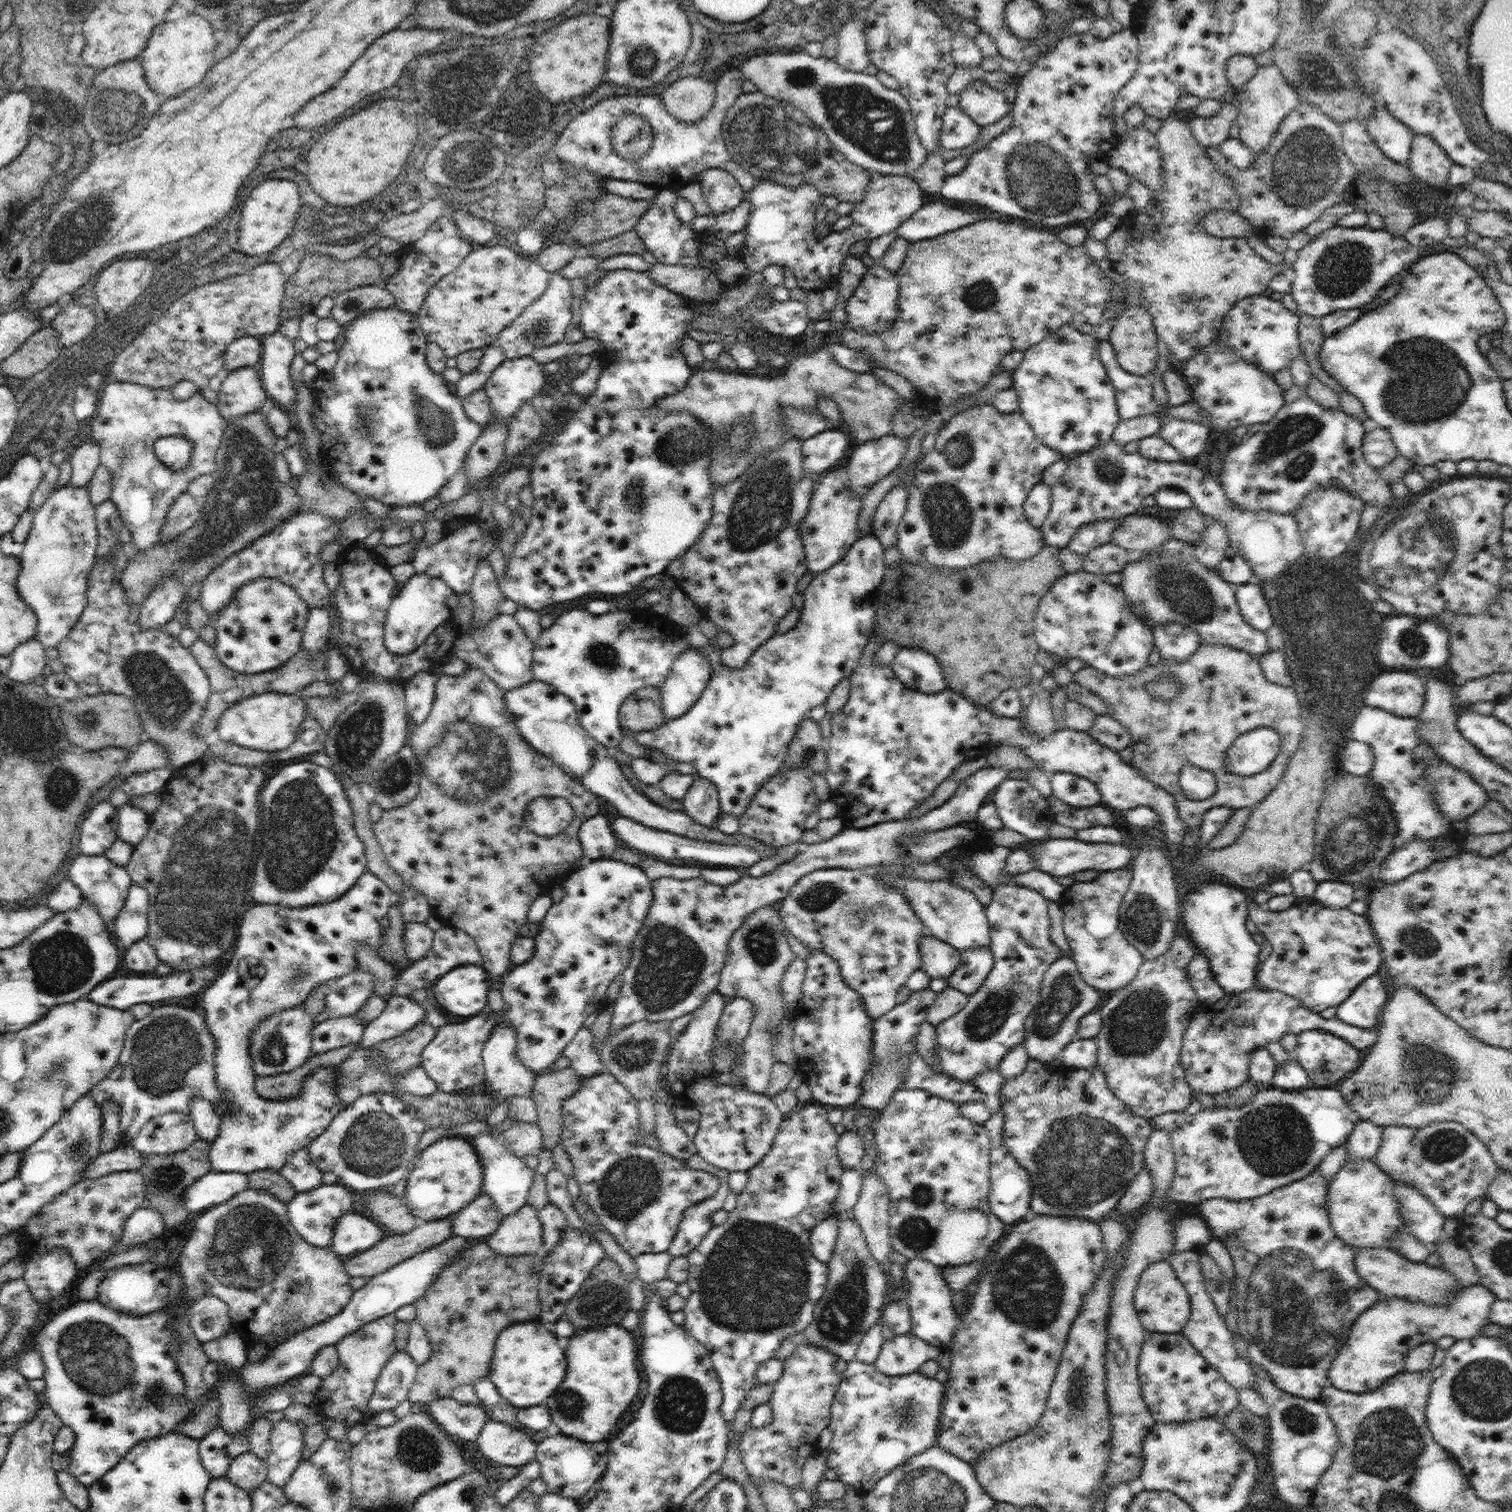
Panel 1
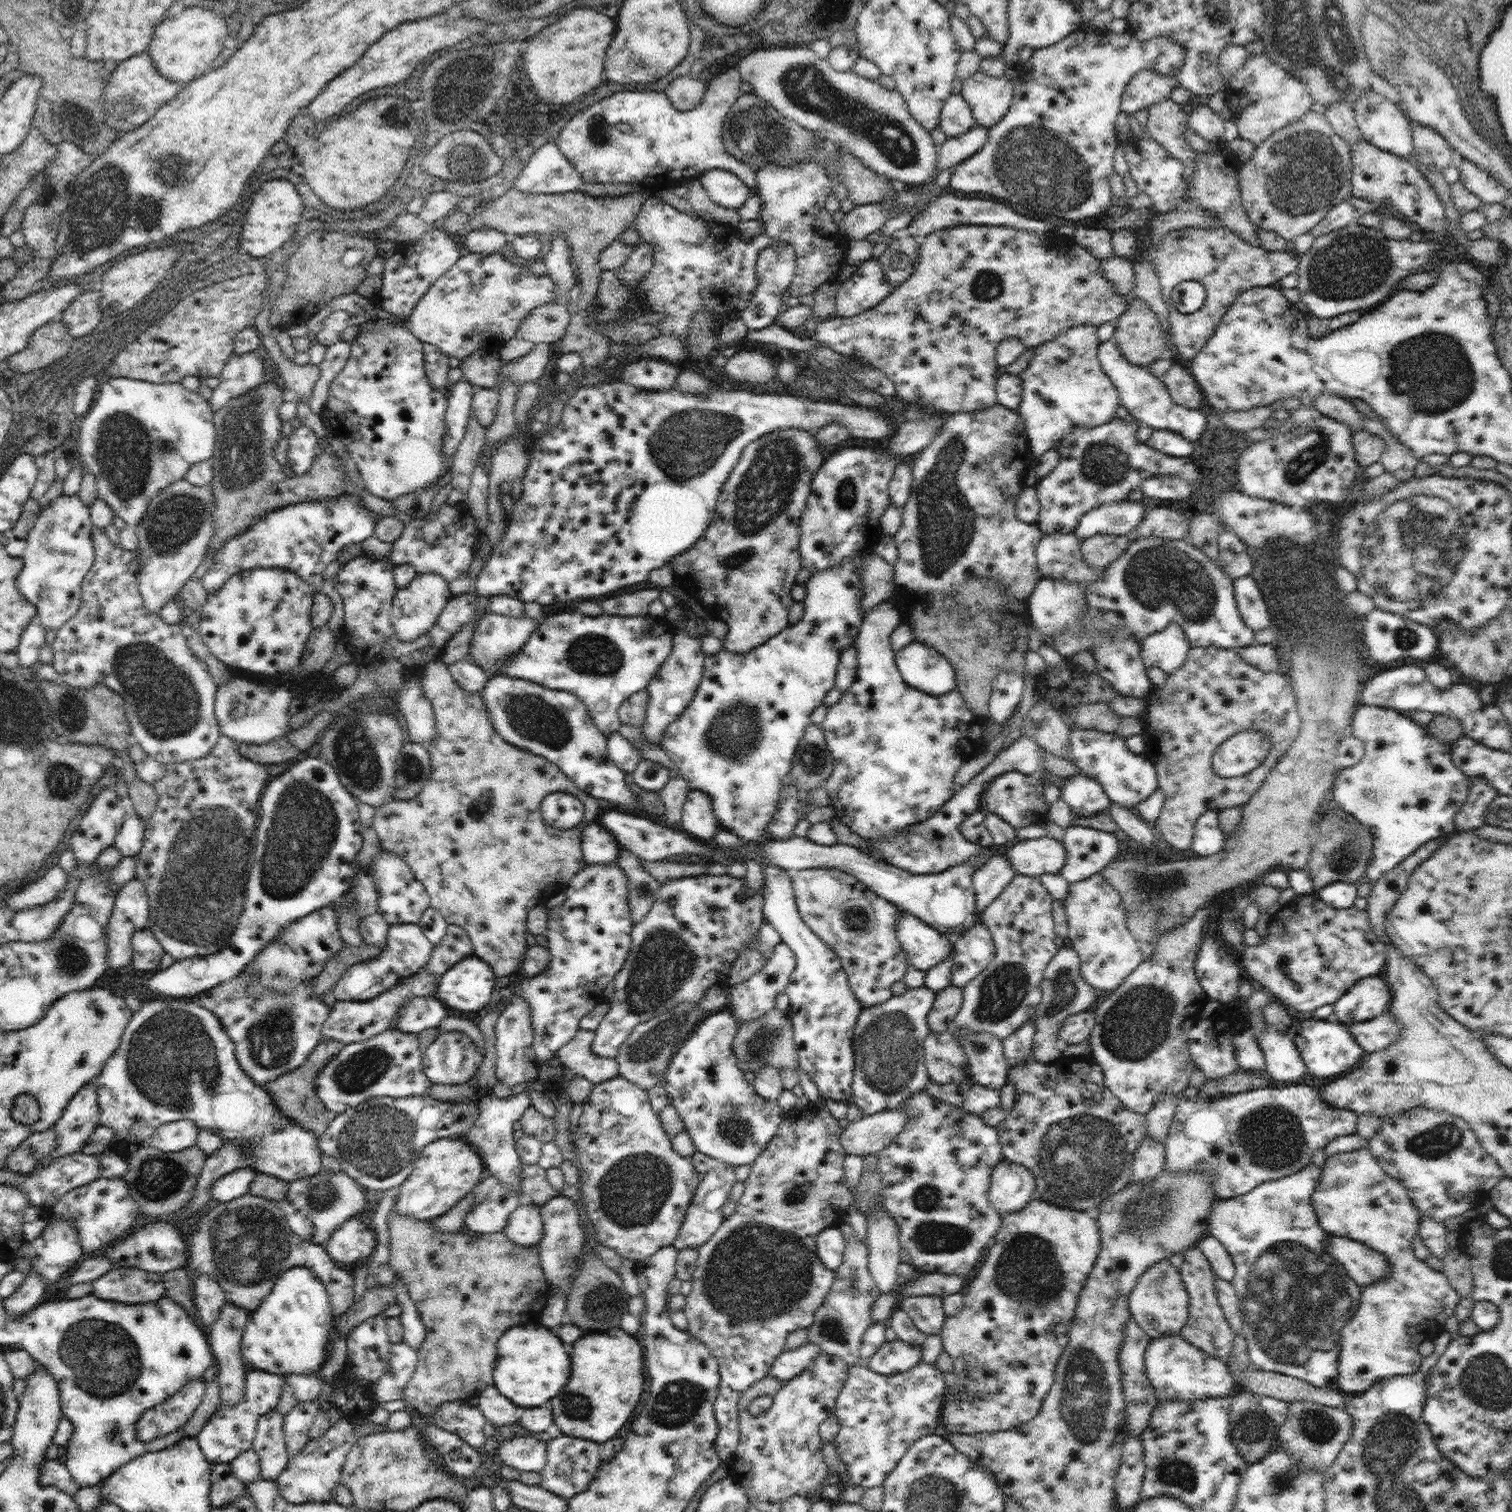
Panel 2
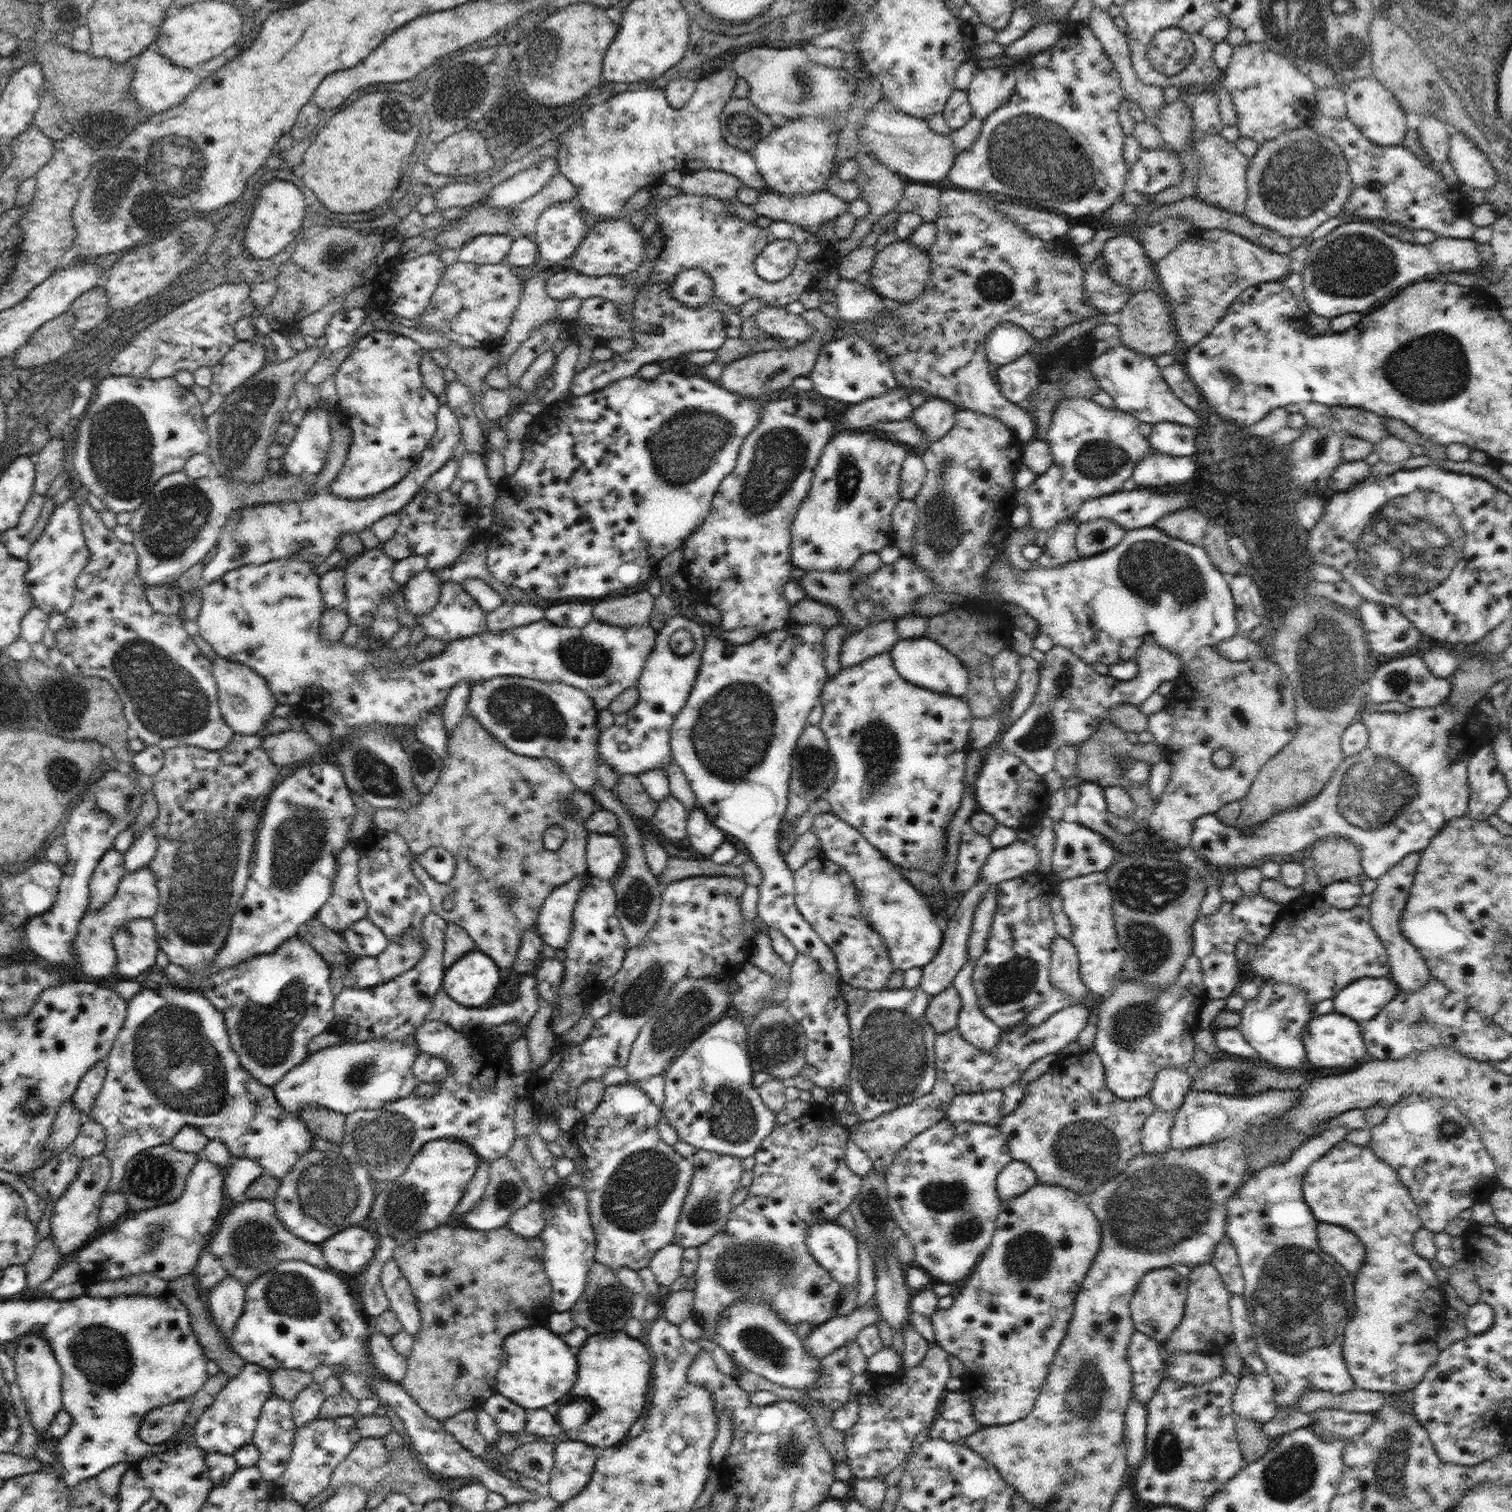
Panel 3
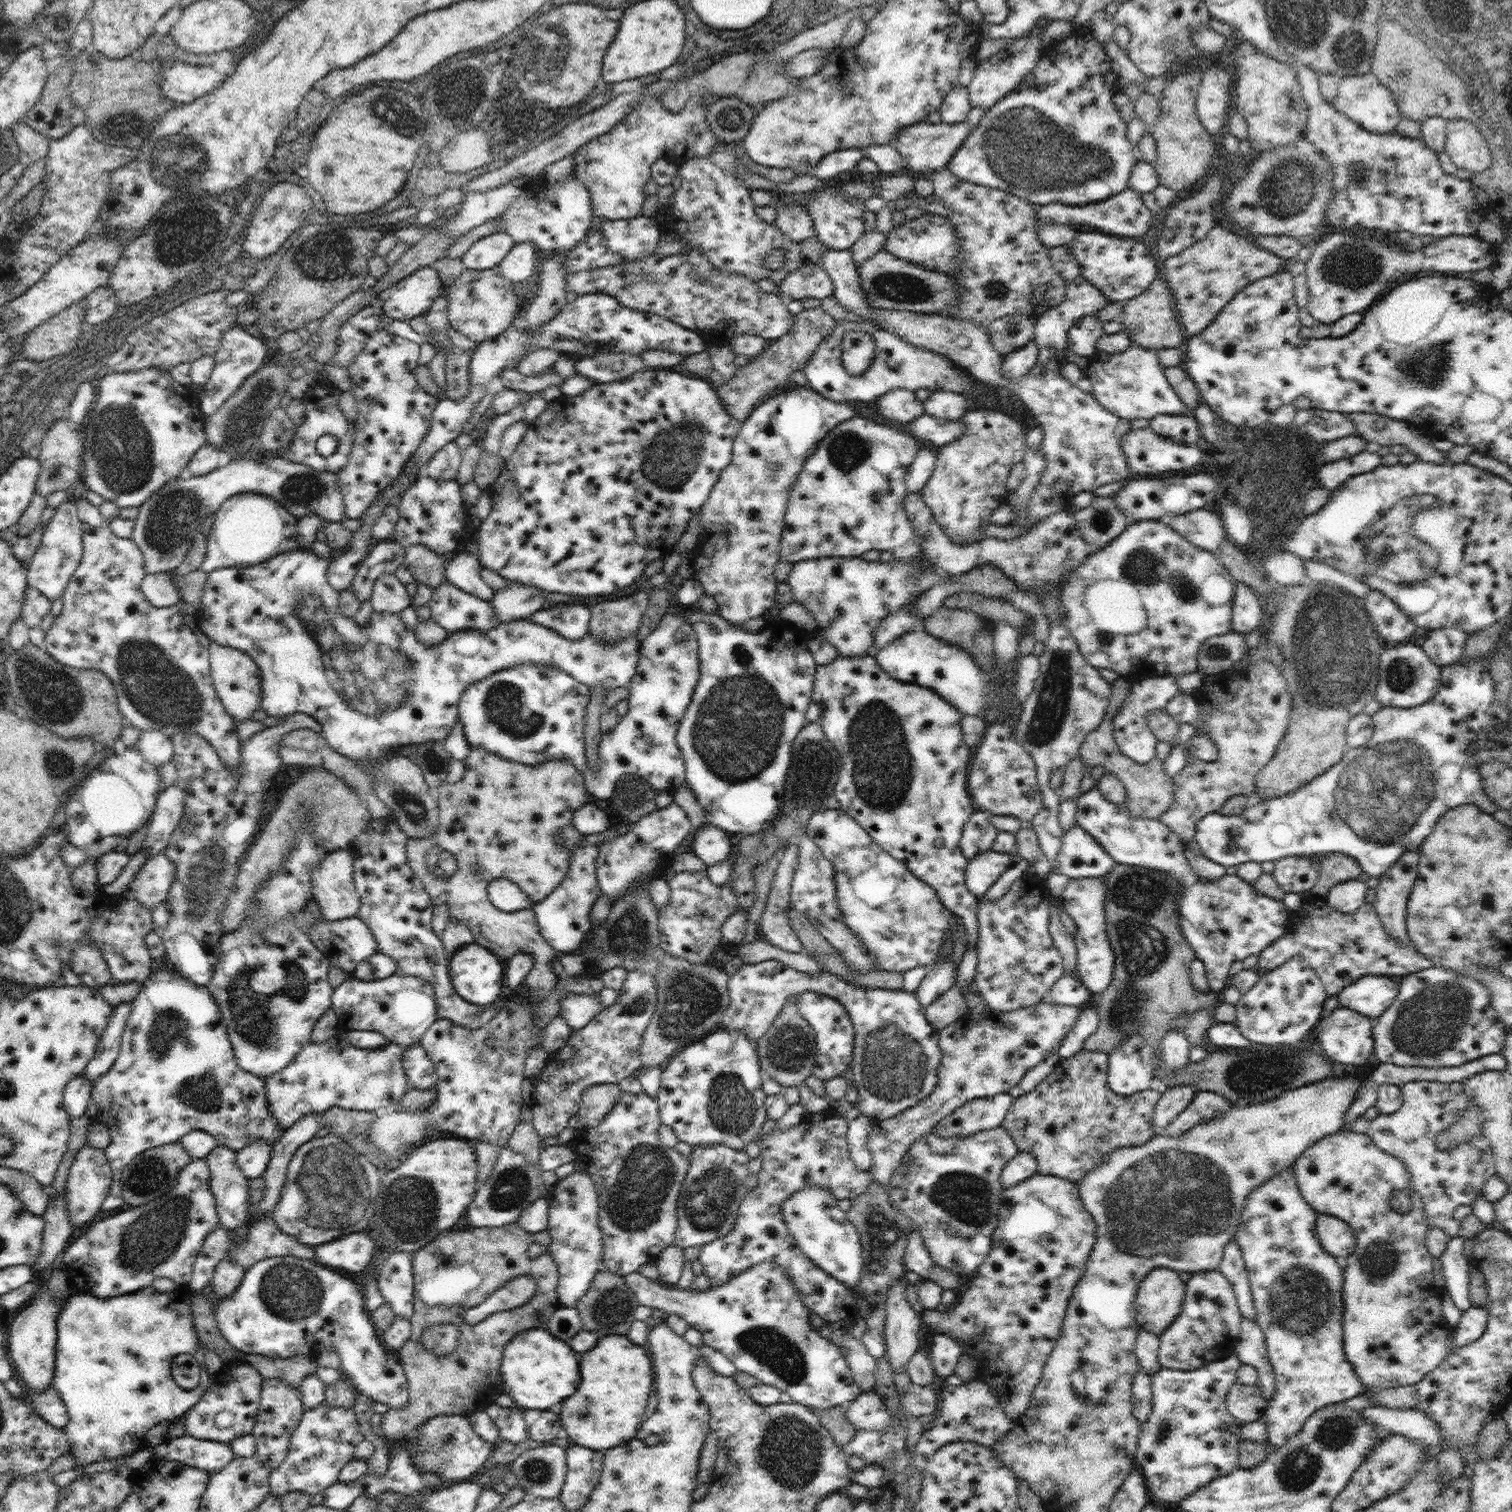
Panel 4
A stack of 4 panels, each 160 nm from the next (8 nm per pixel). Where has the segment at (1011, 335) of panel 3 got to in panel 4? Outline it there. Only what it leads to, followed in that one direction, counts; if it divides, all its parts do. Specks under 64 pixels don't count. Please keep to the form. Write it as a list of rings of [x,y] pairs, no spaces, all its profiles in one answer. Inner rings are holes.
[[[1008,314],[992,322],[987,331],[993,349],[1005,357],[1034,340],[1034,321],[1025,314]]]

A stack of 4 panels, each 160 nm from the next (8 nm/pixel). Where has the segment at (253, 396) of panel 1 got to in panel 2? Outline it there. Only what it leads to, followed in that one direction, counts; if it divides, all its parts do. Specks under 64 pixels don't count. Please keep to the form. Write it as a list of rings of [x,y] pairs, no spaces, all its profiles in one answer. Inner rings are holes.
[[[256,351],[232,354],[218,376],[218,387],[212,390],[209,400],[212,410],[216,412],[224,408],[229,400],[260,387],[267,379],[262,364]]]

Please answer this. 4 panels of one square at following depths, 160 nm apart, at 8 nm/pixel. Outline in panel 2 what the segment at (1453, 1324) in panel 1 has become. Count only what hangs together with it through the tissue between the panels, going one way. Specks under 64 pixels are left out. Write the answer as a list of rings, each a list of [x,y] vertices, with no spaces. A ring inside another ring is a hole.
[[[1365,1146],[1350,1152],[1336,1153],[1327,1158],[1311,1199],[1320,1224],[1326,1232],[1351,1238],[1381,1252],[1391,1266],[1390,1274],[1362,1288],[1358,1310],[1341,1331],[1338,1388],[1346,1393],[1363,1393],[1376,1381],[1386,1377],[1416,1372],[1423,1359],[1423,1356],[1419,1355],[1419,1344],[1427,1338],[1435,1338],[1444,1330],[1446,1319],[1455,1314],[1456,1305],[1462,1297],[1448,1282],[1442,1270],[1436,1271],[1425,1261],[1416,1258],[1413,1240],[1418,1234],[1421,1217],[1416,1205],[1408,1196],[1408,1190],[1384,1172],[1370,1149]]]

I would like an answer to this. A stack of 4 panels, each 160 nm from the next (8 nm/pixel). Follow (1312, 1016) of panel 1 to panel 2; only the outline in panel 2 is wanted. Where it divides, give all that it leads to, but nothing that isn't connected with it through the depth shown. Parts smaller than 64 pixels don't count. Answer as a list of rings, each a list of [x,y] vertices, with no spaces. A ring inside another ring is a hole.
[[[1222,1004],[1209,1018],[1199,1019],[1188,1033],[1188,1049],[1192,1055],[1195,1067],[1202,1070],[1206,1079],[1220,1080],[1228,1075],[1236,1073],[1240,1066],[1234,1054],[1233,1038],[1244,1028],[1248,1027],[1248,1014],[1241,1013],[1241,1010],[1230,1008]],[[1389,1008],[1372,1020],[1346,1025],[1358,1045],[1368,1053],[1384,1050],[1395,1043],[1400,1028],[1396,1015]]]

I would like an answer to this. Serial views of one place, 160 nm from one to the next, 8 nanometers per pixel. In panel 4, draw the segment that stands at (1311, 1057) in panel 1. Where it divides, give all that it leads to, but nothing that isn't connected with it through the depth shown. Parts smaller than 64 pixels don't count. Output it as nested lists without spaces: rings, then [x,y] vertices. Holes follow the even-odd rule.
[[[1338,1006],[1318,1026],[1318,1038],[1328,1060],[1354,1066],[1369,1062],[1374,1055],[1373,1024],[1371,1018]]]

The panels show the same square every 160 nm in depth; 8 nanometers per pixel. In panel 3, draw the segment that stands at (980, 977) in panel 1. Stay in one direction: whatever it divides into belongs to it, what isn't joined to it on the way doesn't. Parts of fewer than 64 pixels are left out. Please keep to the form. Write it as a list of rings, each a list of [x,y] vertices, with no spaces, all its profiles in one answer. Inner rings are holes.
[[[992,886],[980,901],[979,907],[974,915],[970,938],[968,939],[968,958],[976,960],[980,958],[986,950],[986,943],[991,933],[993,916],[997,905],[997,889]]]

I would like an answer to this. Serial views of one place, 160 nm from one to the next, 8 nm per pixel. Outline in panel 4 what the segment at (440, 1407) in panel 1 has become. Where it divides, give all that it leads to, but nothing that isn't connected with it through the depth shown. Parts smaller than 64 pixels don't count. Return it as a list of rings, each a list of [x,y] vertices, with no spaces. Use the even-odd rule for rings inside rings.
[[[438,1415],[429,1418],[415,1430],[412,1436],[407,1438],[413,1440],[415,1447],[417,1448],[417,1457],[415,1458],[417,1465],[422,1465],[427,1472],[434,1473],[437,1476],[440,1476],[440,1478],[450,1481],[468,1480],[468,1478],[482,1468],[482,1464],[486,1462],[487,1458],[491,1458],[496,1447],[496,1445],[482,1439],[472,1429],[468,1415]]]

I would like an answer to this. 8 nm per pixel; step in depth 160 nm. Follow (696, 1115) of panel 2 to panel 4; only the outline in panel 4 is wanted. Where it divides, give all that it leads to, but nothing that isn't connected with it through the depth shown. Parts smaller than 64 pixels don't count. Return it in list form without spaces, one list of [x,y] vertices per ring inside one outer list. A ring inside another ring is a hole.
[[[717,1028],[704,1038],[681,1050],[663,1067],[657,1103],[661,1124],[676,1133],[679,1141],[695,1147],[698,1144],[725,1144],[734,1150],[746,1148],[762,1133],[767,1119],[766,1094],[762,1089],[765,1079],[758,1059],[758,1046],[741,1030]]]

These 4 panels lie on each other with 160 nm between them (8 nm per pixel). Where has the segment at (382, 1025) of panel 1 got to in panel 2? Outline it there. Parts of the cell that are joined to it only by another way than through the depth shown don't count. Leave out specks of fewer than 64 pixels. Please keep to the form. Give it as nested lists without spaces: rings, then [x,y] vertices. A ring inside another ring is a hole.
[[[435,996],[414,997],[401,1006],[397,1017],[393,1020],[393,1028],[406,1033],[419,1033],[424,1029],[438,1028],[442,1019],[449,1016],[448,1009],[449,1007]]]

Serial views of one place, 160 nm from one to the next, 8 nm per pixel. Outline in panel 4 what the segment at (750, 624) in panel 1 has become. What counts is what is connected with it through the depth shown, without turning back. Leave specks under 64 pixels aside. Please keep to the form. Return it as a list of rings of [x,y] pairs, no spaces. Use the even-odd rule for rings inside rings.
[[[807,383],[801,388],[762,400],[740,424],[730,464],[720,473],[708,500],[701,508],[700,534],[692,558],[695,579],[705,594],[716,600],[718,614],[724,620],[741,626],[750,618],[779,615],[782,606],[776,603],[779,582],[774,577],[774,567],[781,561],[780,543],[790,488],[796,484],[804,461],[816,452],[826,433],[852,416],[854,408],[848,404],[848,400],[834,402],[818,394]]]

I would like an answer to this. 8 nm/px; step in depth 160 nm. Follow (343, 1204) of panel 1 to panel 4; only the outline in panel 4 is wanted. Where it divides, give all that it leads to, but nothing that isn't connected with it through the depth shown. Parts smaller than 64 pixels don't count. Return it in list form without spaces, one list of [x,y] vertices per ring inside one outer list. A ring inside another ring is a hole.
[[[334,1133],[314,1137],[298,1148],[289,1162],[286,1184],[272,1212],[280,1230],[304,1244],[322,1244],[360,1230],[350,1226],[364,1218],[364,1212],[372,1212],[381,1179],[379,1169],[370,1159],[360,1164],[350,1154],[356,1149]]]

